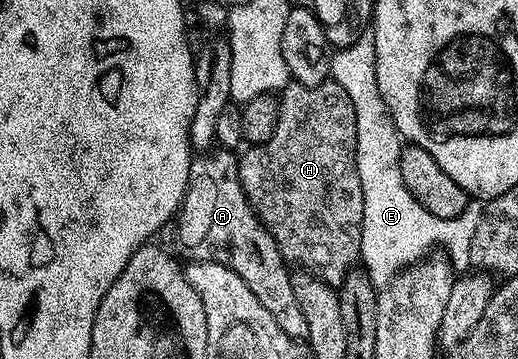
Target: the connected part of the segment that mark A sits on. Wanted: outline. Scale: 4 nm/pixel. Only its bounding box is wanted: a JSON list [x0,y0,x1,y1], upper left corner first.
[177,149,309,340]

